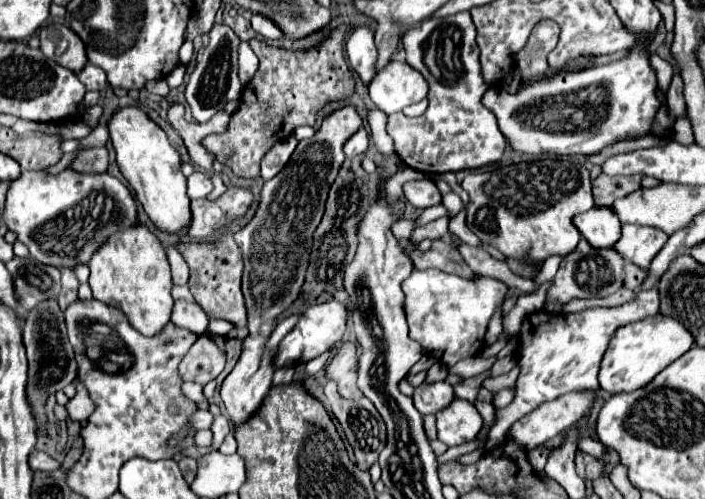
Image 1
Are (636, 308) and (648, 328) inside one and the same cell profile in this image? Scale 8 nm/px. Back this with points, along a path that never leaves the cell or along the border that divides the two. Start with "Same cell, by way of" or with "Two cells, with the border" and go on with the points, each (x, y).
Two cells, with the border (599, 389), (598, 374), (600, 364), (615, 331), (629, 323), (660, 314)

